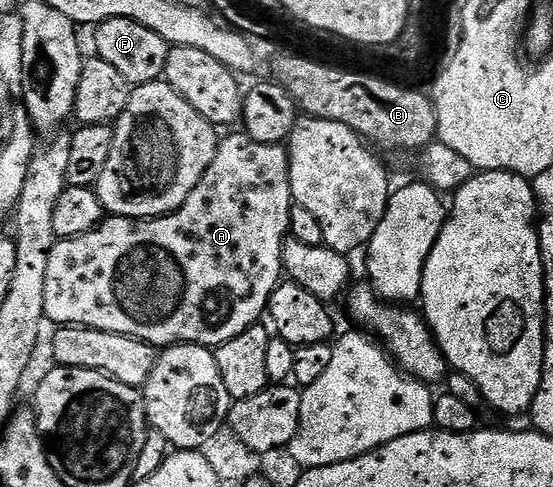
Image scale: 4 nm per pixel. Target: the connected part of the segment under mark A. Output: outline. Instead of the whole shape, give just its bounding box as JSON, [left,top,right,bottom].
[44,134,294,350]

